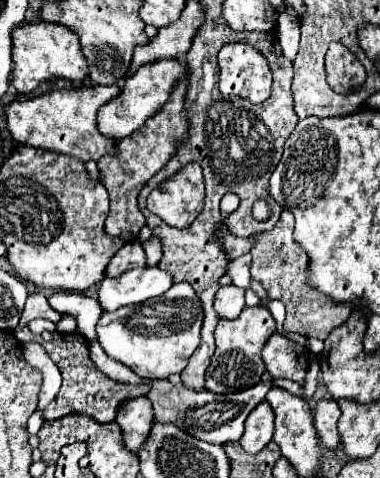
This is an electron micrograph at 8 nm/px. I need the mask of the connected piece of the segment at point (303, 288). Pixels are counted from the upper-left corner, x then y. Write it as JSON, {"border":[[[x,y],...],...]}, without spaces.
{"border":[[[282,210],[276,226],[272,230],[264,230],[258,234],[252,234],[250,238],[254,238],[254,248],[252,248],[252,278],[258,280],[268,298],[276,298],[280,302],[284,302],[286,306],[286,320],[284,320],[284,332],[300,332],[304,336],[316,336],[320,340],[326,340],[328,334],[340,326],[344,320],[348,320],[352,308],[348,306],[332,306],[328,302],[328,298],[324,298],[324,294],[320,294],[318,290],[308,288],[308,284],[304,282],[304,268],[306,258],[304,258],[304,250],[300,250],[292,238],[294,232],[294,218],[292,212]]]}

